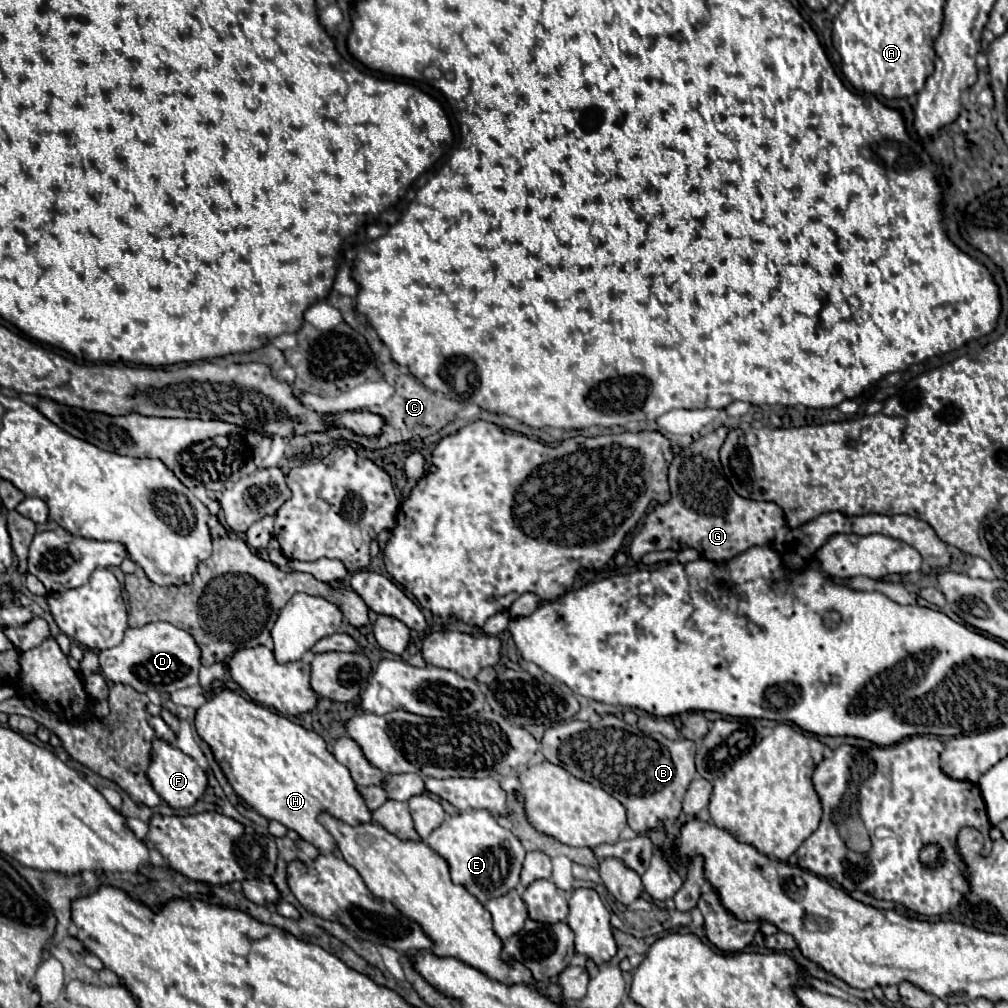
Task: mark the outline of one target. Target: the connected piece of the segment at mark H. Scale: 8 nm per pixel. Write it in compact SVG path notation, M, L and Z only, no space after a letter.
M214 683L208 705L202 705L196 713L196 729L210 745L234 791L260 815L294 829L318 851L338 853L336 841L318 821L320 813L328 813L354 827L374 823L372 811L358 793L348 767L328 753L318 733L306 731L288 717L232 693L222 683Z

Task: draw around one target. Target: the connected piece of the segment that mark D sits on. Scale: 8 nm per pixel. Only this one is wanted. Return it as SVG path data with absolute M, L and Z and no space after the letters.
M164 621L148 623L138 629L128 627L124 641L112 649L100 651L98 657L100 669L106 679L110 679L112 683L130 685L140 693L146 693L150 689L172 693L176 689L198 685L200 647L192 639L192 635L188 635L188 631L182 631Z

